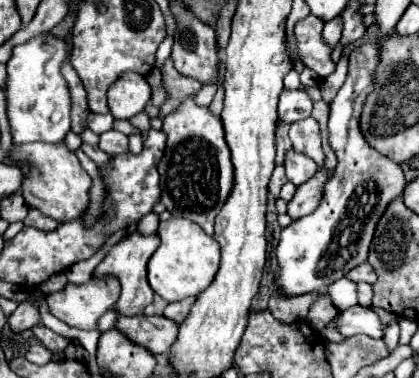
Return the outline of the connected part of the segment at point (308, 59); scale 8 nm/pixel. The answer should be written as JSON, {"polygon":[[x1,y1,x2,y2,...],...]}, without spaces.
{"polygon":[[306,16,304,20,296,22,296,38,298,38,298,50,302,56,302,62,320,78,326,80,336,70,336,64,332,62,332,48,322,38,322,26,324,20,316,16]]}

